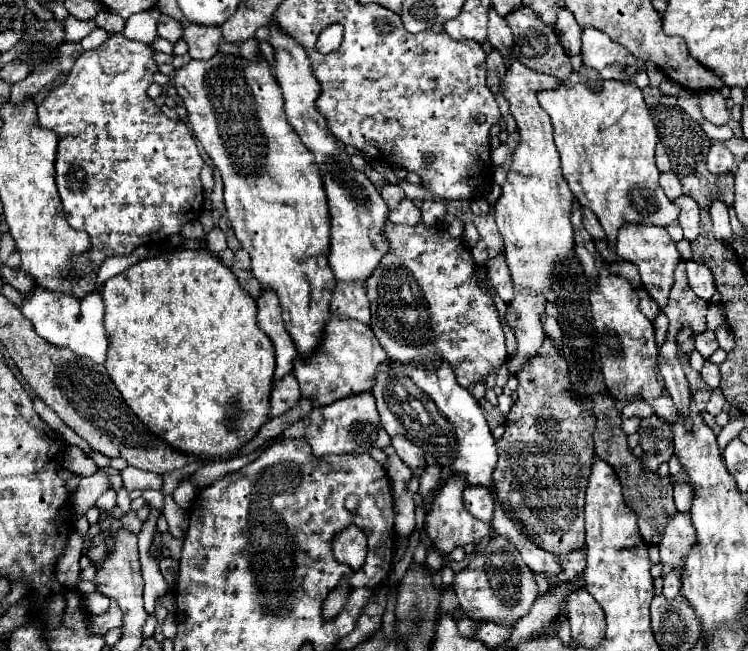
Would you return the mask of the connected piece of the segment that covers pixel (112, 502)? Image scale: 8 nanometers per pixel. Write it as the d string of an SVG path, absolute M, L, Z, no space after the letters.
M110 487L98 501L96 501L96 507L100 507L100 509L108 509L108 511L112 511L114 507L116 507L116 491Z

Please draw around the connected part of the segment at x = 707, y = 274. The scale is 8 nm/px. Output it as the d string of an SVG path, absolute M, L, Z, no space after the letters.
M694 259L684 261L684 263L686 263L688 281L690 281L692 291L694 291L700 299L710 301L710 297L712 297L712 295L714 295L714 291L716 291L712 271L710 271L704 263L698 263L698 261L694 261Z

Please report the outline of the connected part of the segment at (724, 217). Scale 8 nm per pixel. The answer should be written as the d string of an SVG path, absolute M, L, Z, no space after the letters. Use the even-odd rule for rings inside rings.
M712 199L710 203L710 209L714 211L712 213L712 223L714 223L714 235L718 241L722 243L730 243L732 241L732 229L730 229L730 219L728 219L728 209L722 201L718 199Z

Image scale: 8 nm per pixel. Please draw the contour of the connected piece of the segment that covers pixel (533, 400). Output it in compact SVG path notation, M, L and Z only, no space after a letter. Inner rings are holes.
M550 339L544 341L540 353L528 363L528 369L518 375L518 401L512 405L506 417L504 437L498 441L498 463L496 463L496 489L504 497L506 505L514 509L514 517L526 525L536 541L556 555L570 555L584 547L584 489L594 463L592 435L596 431L596 417L584 413L574 397L568 395L570 379L568 365L560 351L556 351Z

